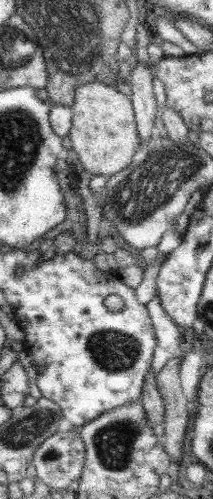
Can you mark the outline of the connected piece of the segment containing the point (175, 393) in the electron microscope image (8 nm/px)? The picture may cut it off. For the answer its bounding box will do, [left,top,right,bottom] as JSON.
[157,357,192,464]

